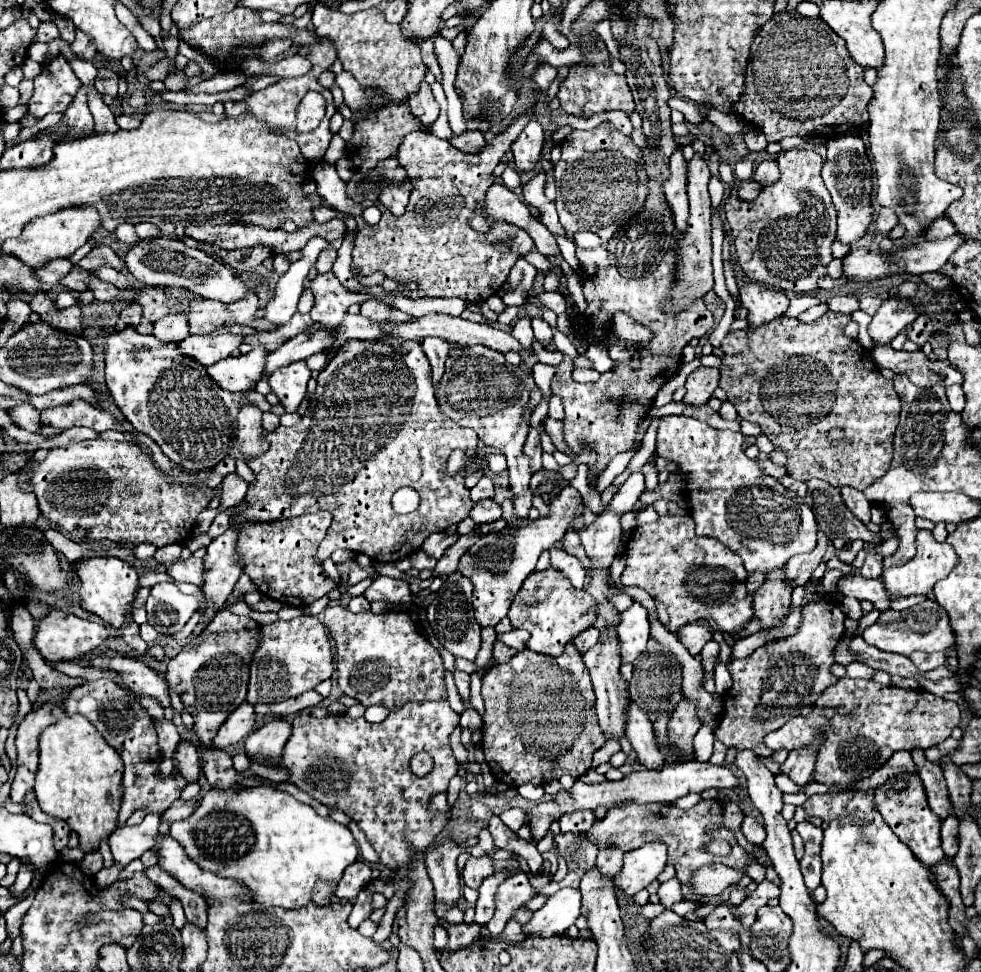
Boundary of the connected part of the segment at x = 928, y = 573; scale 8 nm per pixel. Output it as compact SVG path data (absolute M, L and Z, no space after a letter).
M920 529L916 535L916 557L912 557L910 561L906 561L900 567L890 567L882 571L882 579L884 579L884 587L888 589L888 593L892 593L892 597L906 597L906 595L930 595L932 587L936 585L938 579L948 577L948 573L952 571L952 567L956 565L958 555L954 553L952 545L948 545L946 541L940 543L934 539L932 531L928 529Z

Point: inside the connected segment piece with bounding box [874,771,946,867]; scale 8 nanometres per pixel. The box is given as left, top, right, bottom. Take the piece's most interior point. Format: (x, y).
(906, 810)

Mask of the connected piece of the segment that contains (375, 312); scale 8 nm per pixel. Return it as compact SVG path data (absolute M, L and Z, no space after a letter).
M370 297L368 301L364 301L360 305L360 313L366 315L366 317L370 317L372 321L394 321L394 323L400 323L400 321L410 319L406 313L398 311L396 307L392 307L388 303L378 301L376 297Z

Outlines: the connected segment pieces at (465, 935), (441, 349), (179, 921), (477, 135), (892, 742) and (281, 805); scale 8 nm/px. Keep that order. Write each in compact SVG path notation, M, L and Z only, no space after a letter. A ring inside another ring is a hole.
M443 920L438 925L444 925L448 931L452 931L452 951L468 947L470 943L476 941L476 937L480 937L480 931L482 931L482 925L476 925L476 923L452 925L452 923L444 923Z
M426 337L422 341L422 347L424 347L424 353L432 365L434 381L440 381L440 377L444 373L444 361L446 361L448 351L450 351L450 343L442 337Z
M176 897L170 899L170 915L172 915L172 919L174 919L174 925L176 925L178 929L182 929L184 921L186 921L186 915L184 915L184 909L182 909L182 905L180 905L180 901L178 901Z
M464 131L464 133L452 133L452 137L448 139L450 145L454 145L456 149L464 151L464 153L476 153L480 149L484 149L486 139L480 131Z
M844 677L840 679L836 685L828 687L816 701L814 711L808 717L794 717L792 721L788 721L786 725L782 725L780 729L768 733L768 737L764 737L764 743L768 749L778 751L778 749L798 749L804 747L812 741L814 733L818 729L824 729L828 735L828 761L816 761L814 767L814 781L818 783L826 783L826 785L840 785L846 787L856 779L864 779L870 777L872 771L876 771L880 765L884 765L894 751L898 749L914 749L914 747L934 747L938 743L942 743L944 739L950 737L952 729L960 723L960 707L954 701L946 701L942 697L936 697L928 691L906 691L906 689L898 689L894 685L880 685L874 679L850 679ZM824 707L836 707L838 713L832 717L832 721L826 723L826 719L822 717L822 709Z
M268 785L242 791L210 789L188 819L170 827L170 835L184 845L186 853L202 869L242 881L256 901L284 909L308 905L320 879L328 879L336 887L344 869L360 855L346 825L318 815L290 793Z

